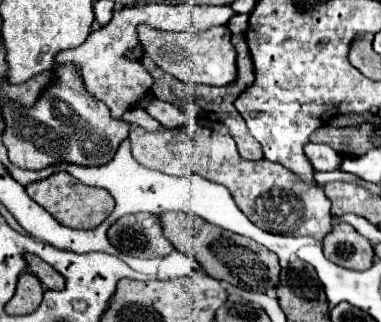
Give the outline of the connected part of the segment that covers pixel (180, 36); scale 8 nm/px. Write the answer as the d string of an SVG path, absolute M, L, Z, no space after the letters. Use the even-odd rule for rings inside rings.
M138 26L138 38L144 54L150 56L164 72L182 82L208 84L208 82L234 82L238 76L236 50L232 46L232 34L226 26L214 26L204 32L160 32L150 26Z

